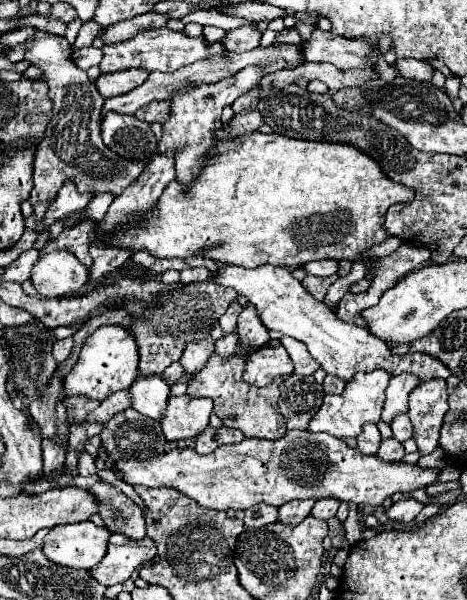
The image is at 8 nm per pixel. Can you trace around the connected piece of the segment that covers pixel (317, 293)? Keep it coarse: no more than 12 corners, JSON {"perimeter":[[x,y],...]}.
{"perimeter":[[337,273],[329,277],[307,275],[303,285],[317,301],[323,301]]}

